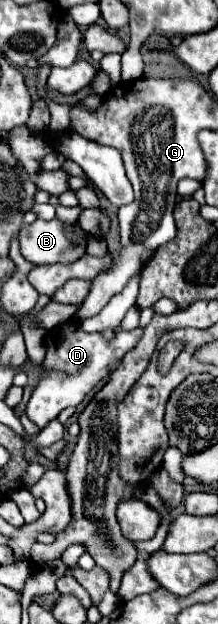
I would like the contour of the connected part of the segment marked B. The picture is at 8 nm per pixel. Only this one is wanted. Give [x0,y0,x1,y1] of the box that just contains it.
[19,219,91,265]

